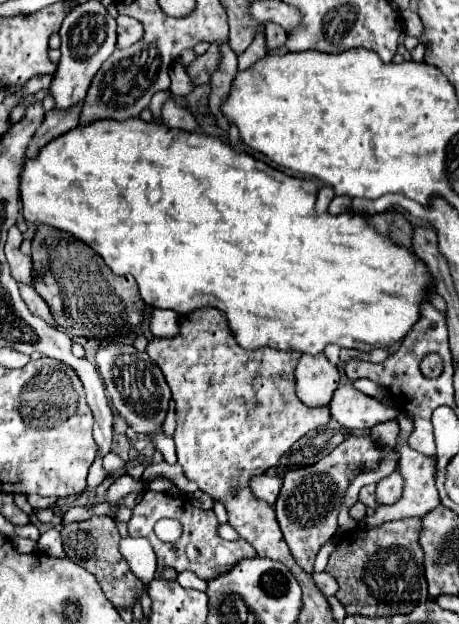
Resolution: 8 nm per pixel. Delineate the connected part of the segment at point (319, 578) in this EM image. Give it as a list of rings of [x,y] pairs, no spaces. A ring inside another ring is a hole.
[[[314,573],[314,581],[316,581],[316,585],[320,587],[320,591],[322,591],[326,597],[334,595],[336,589],[338,589],[336,579],[334,579],[332,575],[328,575],[328,573]]]

